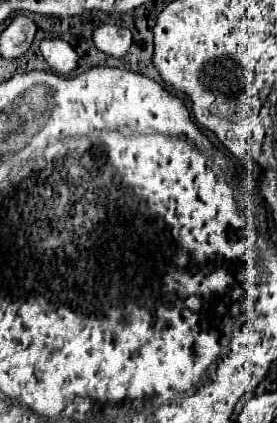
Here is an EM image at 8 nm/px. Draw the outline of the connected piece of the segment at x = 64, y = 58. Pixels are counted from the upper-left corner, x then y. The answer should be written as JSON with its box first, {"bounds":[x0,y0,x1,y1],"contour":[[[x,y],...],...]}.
{"bounds":[40,40,76,74],"contour":[[[44,40],[40,44],[40,50],[42,50],[42,56],[44,60],[56,70],[56,72],[62,72],[62,74],[68,74],[76,68],[76,52],[72,50],[72,46],[64,40]]]}

